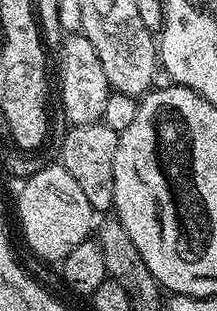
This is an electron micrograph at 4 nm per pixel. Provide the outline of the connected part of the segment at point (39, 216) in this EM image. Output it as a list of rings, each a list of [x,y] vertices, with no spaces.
[[[53,164],[53,166],[44,166],[41,168],[33,169],[32,173],[27,175],[23,179],[24,187],[20,190],[20,195],[16,198],[16,214],[20,217],[20,230],[24,233],[24,242],[33,250],[35,257],[44,264],[60,264],[63,263],[66,256],[70,256],[70,252],[74,252],[74,248],[78,248],[78,244],[89,241],[94,234],[94,226],[92,230],[92,217],[94,217],[94,211],[90,200],[86,200],[86,195],[82,192],[82,187],[76,183],[74,176],[70,176],[70,172],[66,172],[66,168],[59,164]]]

